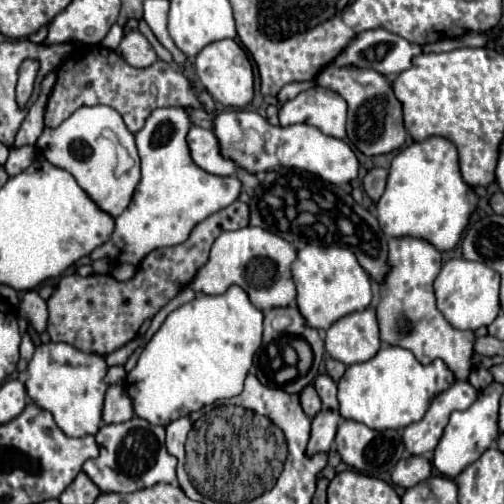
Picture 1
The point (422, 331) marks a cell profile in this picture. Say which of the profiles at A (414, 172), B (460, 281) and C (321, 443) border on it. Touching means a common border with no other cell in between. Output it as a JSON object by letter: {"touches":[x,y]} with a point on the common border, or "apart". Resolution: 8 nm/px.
{"A":{"touches":[420,238]},"B":{"touches":[440,310]},"C":"apart"}

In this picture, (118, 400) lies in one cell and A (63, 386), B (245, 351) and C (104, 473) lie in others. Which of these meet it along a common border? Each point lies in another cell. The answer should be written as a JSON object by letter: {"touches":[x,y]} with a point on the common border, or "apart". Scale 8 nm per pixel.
{"A":{"touches":[103,404]},"B":{"touches":[130,398]},"C":{"touches":[119,422]}}

